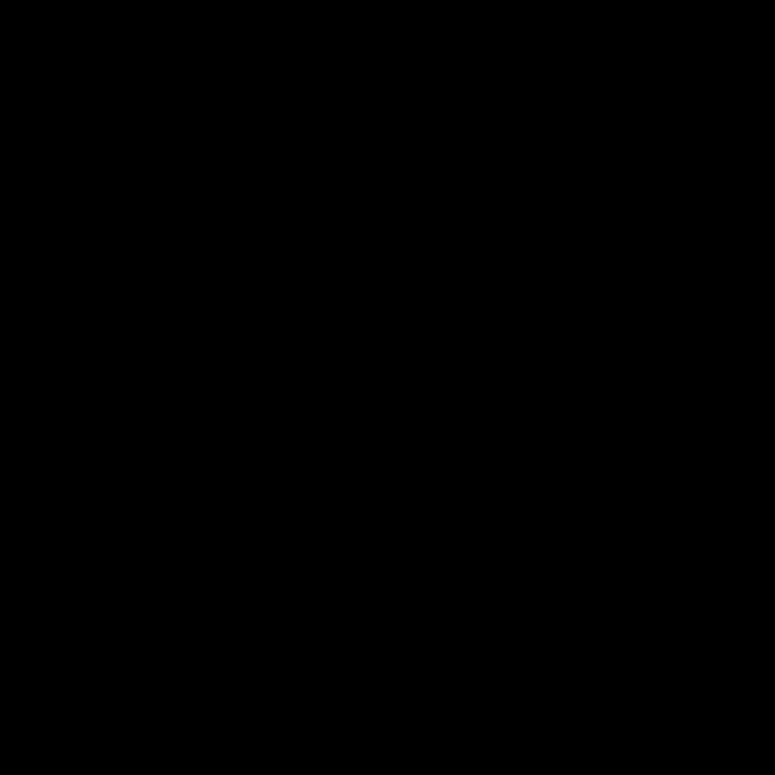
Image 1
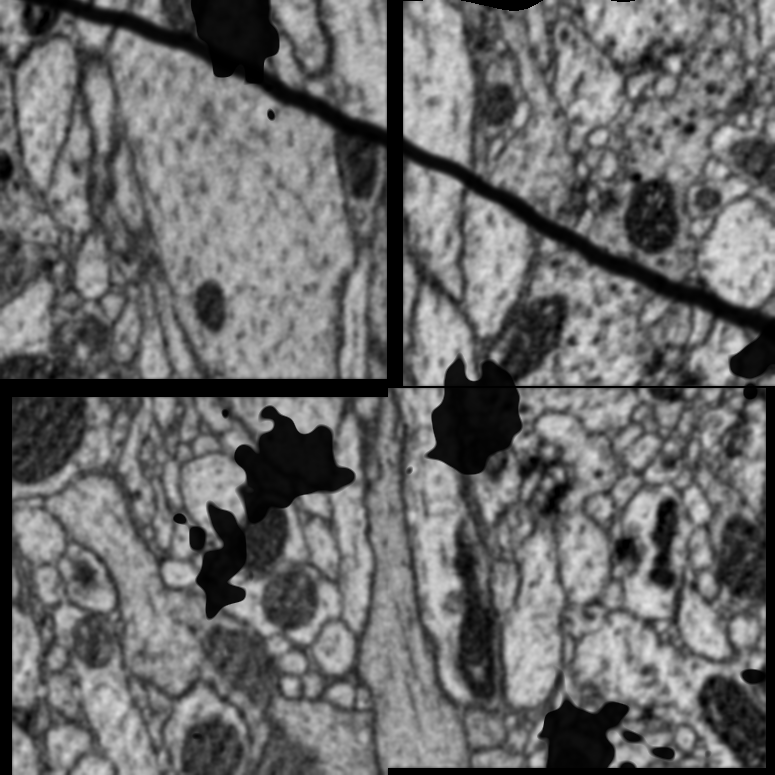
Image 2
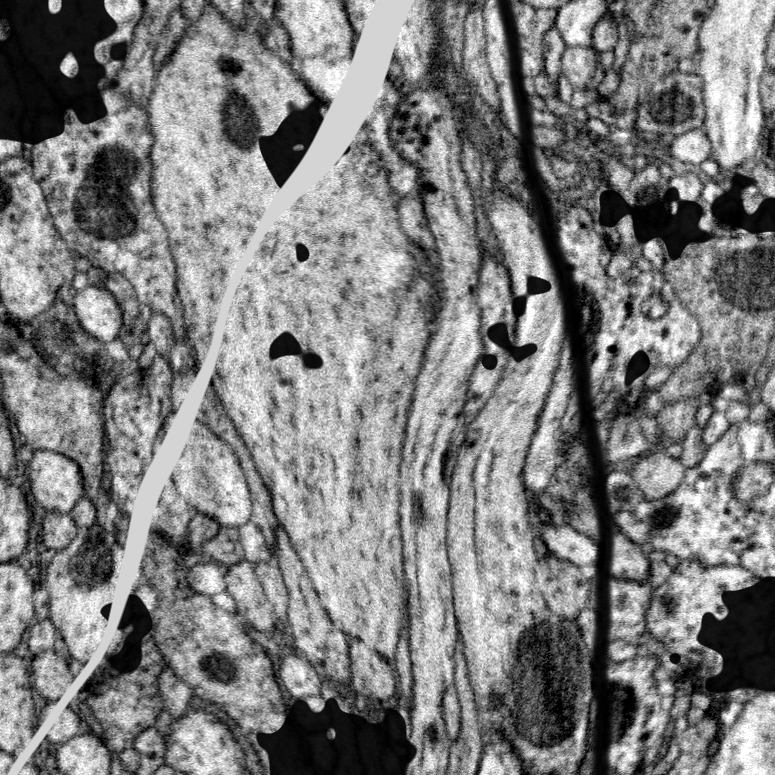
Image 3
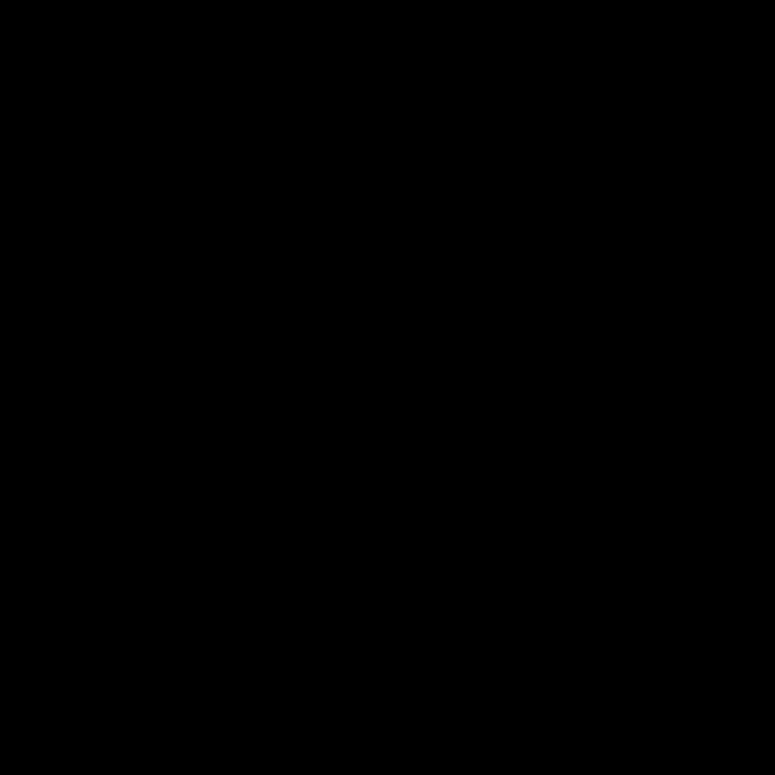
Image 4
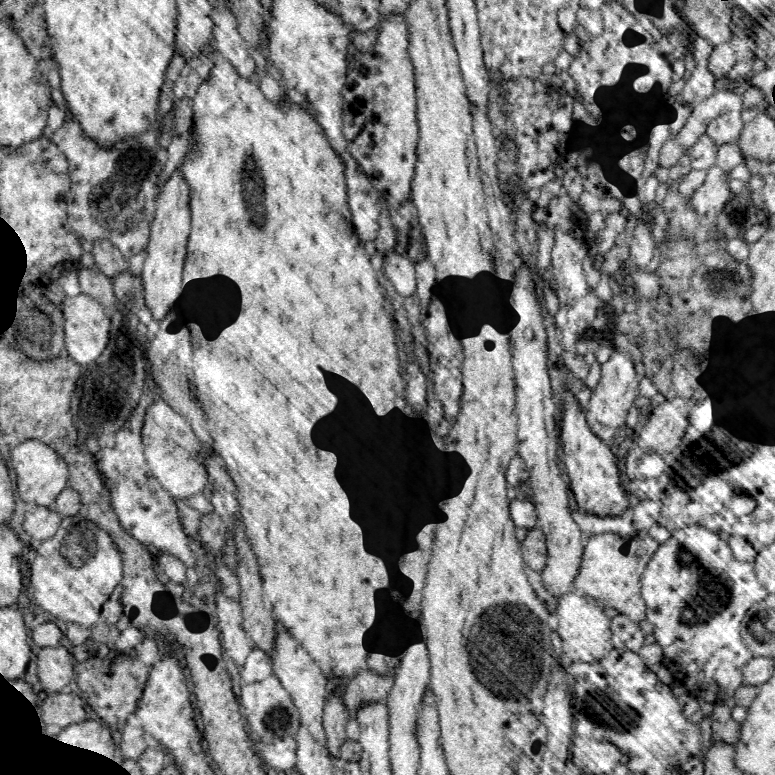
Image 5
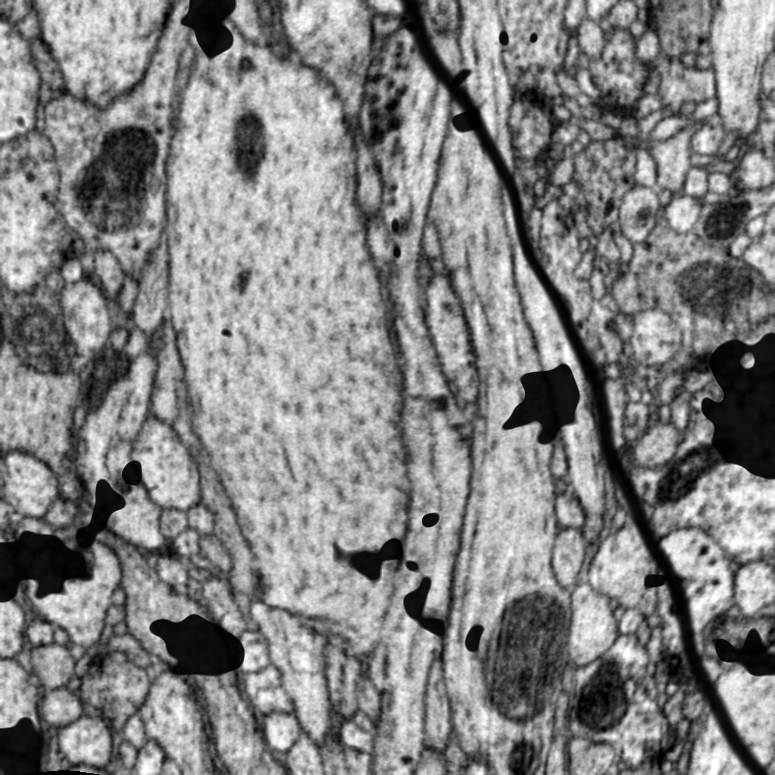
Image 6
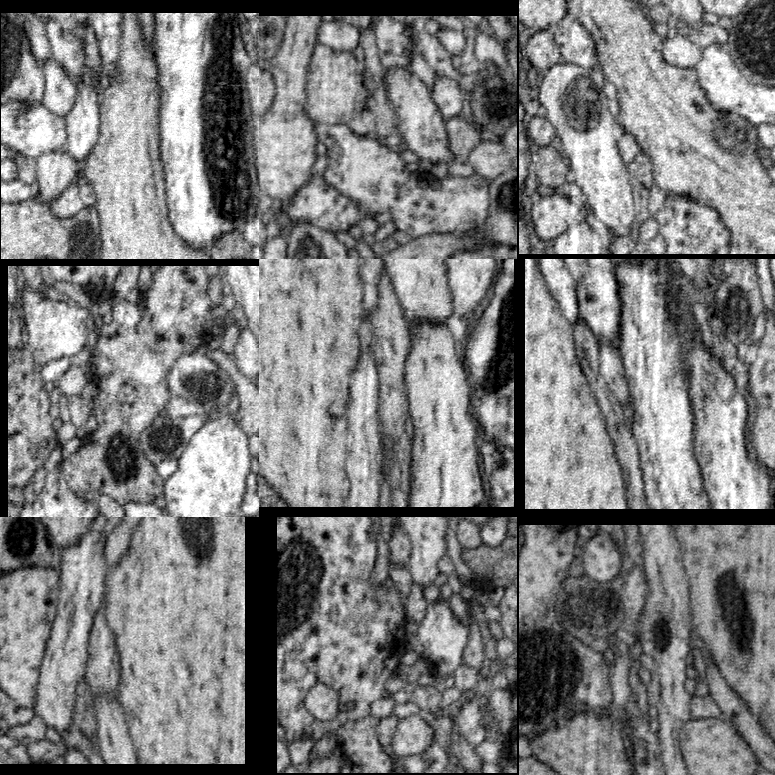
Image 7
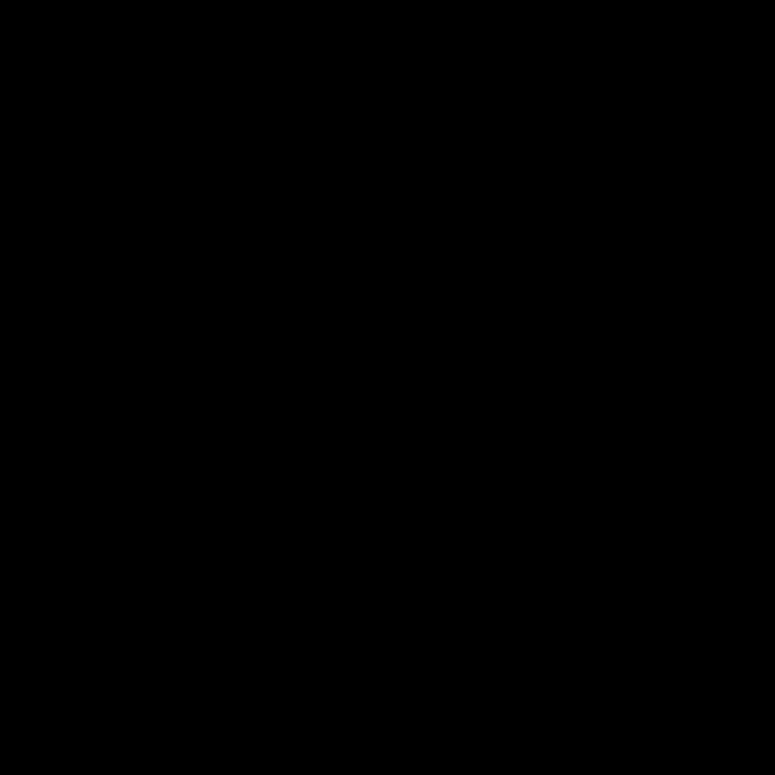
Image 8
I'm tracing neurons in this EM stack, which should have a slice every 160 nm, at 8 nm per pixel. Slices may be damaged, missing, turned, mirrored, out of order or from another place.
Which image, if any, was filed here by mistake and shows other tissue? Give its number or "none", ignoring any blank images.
none

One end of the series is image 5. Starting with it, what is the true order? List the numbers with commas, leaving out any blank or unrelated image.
5, 6, 3, 7, 2

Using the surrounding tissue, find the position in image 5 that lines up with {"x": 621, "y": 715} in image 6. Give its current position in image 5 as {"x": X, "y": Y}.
{"x": 629, "y": 718}

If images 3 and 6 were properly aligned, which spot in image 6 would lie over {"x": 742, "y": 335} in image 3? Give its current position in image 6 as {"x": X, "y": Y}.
{"x": 716, "y": 336}

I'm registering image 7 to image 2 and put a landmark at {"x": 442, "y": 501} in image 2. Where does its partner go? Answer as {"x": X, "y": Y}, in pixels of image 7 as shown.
{"x": 196, "y": 19}

